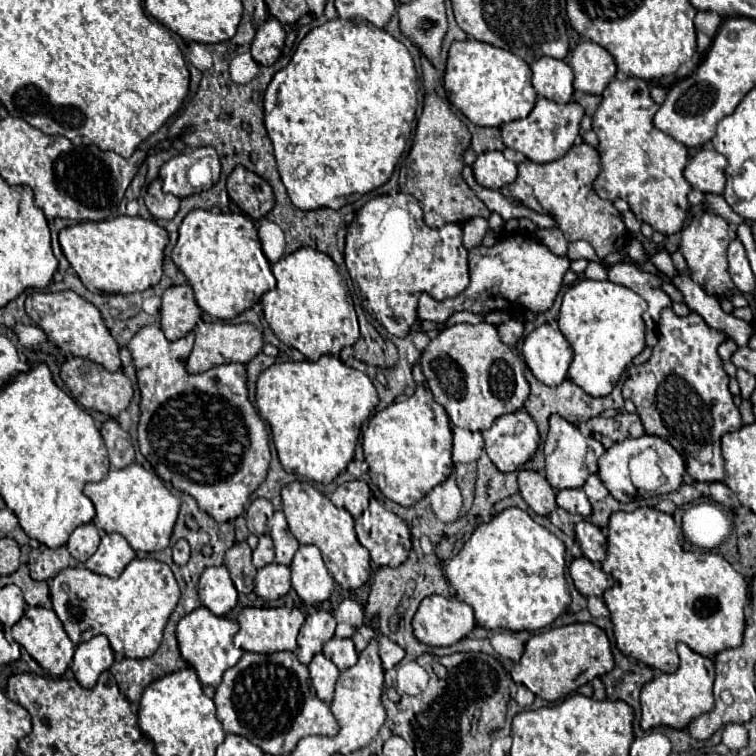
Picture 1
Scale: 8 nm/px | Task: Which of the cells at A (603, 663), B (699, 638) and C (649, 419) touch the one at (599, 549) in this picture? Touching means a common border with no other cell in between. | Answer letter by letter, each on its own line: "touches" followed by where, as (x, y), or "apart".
A: apart
B: touches (606, 550)
C: apart

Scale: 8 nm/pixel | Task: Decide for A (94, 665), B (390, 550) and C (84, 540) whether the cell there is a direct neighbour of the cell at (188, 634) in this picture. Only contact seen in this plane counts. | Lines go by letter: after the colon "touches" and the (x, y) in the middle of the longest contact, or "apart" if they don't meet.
A: apart
B: apart
C: apart

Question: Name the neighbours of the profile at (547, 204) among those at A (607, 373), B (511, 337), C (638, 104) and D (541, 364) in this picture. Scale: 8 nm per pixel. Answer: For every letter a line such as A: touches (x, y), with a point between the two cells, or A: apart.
A: apart
B: apart
C: touches (596, 177)
D: apart

